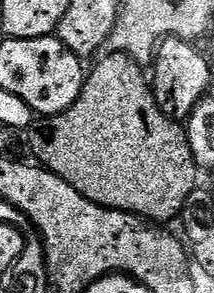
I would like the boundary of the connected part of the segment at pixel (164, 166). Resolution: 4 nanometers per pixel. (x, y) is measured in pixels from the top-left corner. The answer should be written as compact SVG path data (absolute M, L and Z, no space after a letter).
M108 52L96 62L87 73L80 97L68 109L31 125L35 159L98 206L142 216L149 222L168 222L164 220L175 216L177 219L183 213L186 198L198 186L198 169L194 154L190 154L187 131L160 109L145 69L125 52Z

